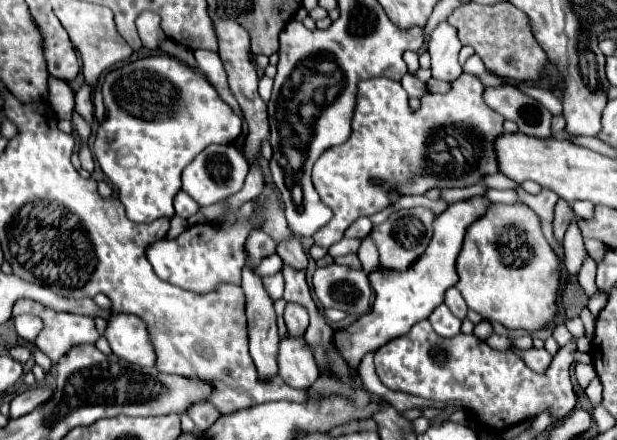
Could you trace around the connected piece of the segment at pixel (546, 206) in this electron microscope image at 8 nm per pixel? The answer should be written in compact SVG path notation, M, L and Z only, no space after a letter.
M518 186L516 193L522 202L526 202L542 218L542 232L544 232L544 236L546 236L546 240L548 240L554 252L563 260L563 246L555 240L554 230L552 230L554 204L556 204L558 196L552 190L548 190L548 188L544 188L538 196L532 196L532 194L527 193L521 186Z

